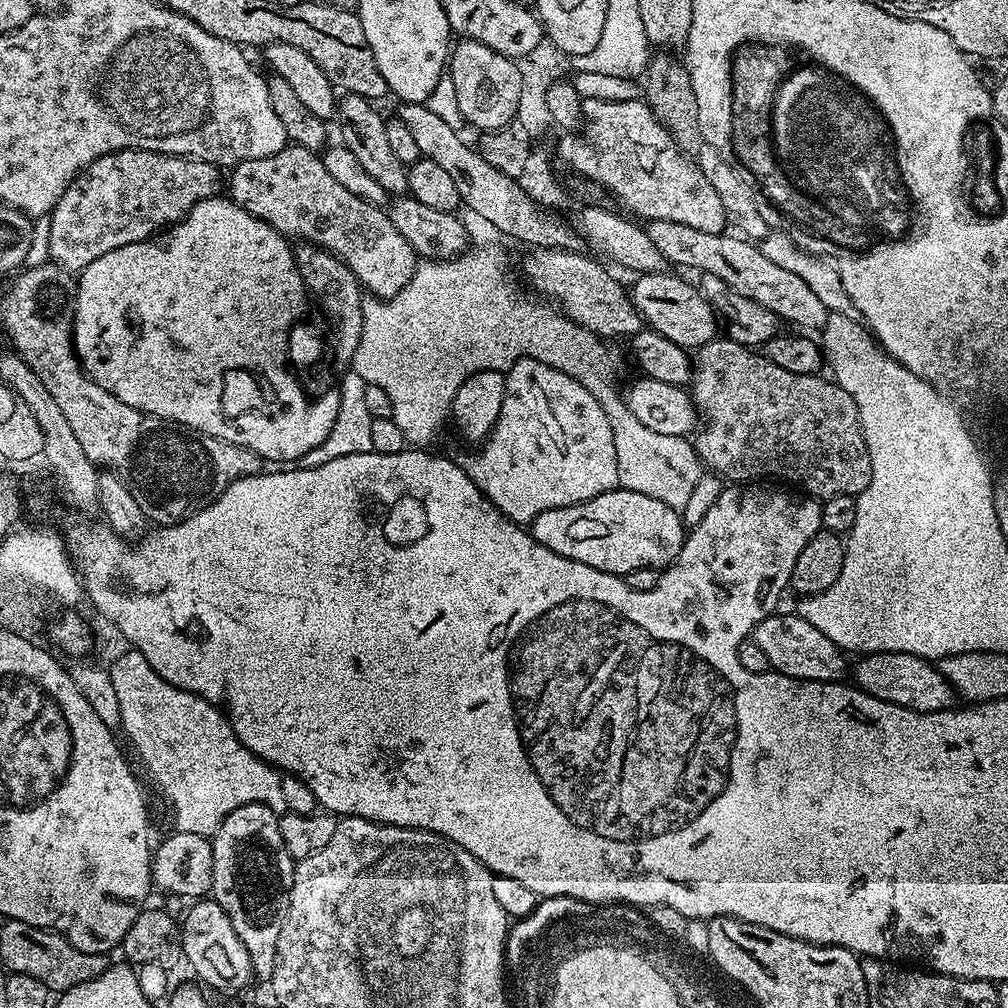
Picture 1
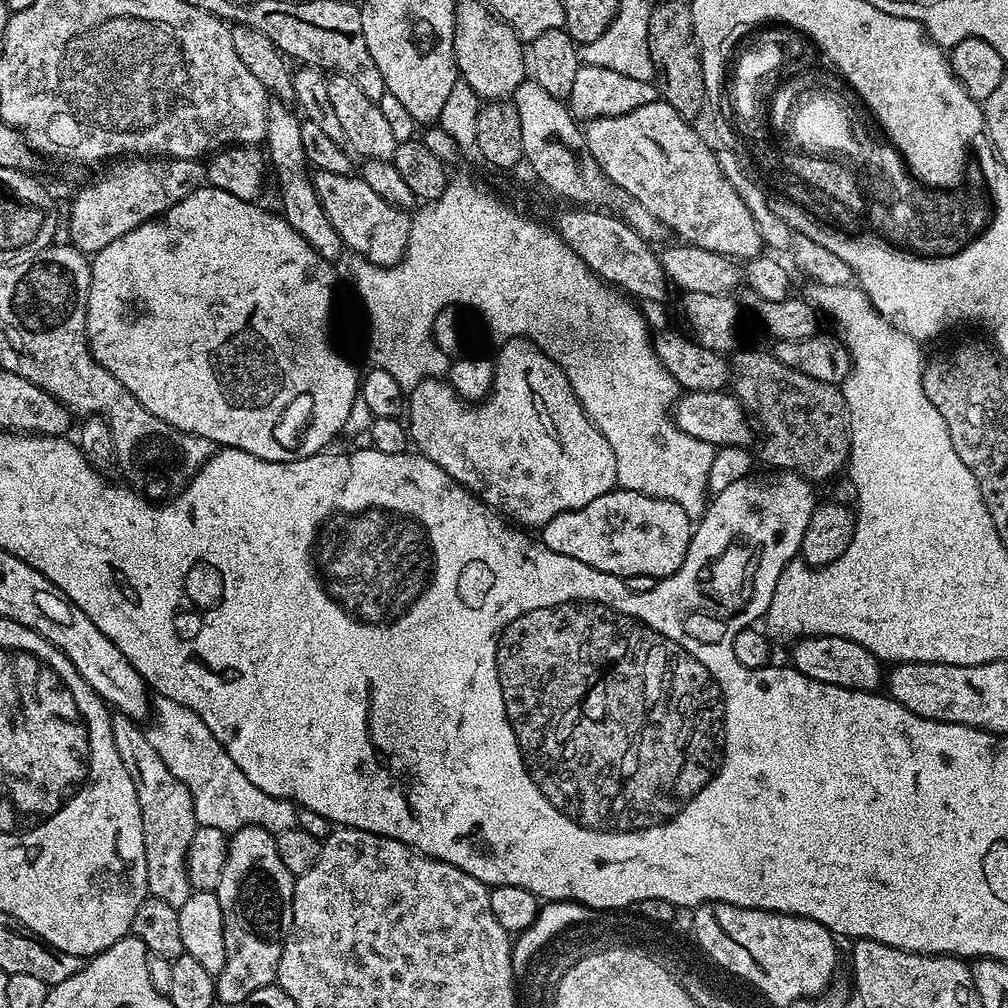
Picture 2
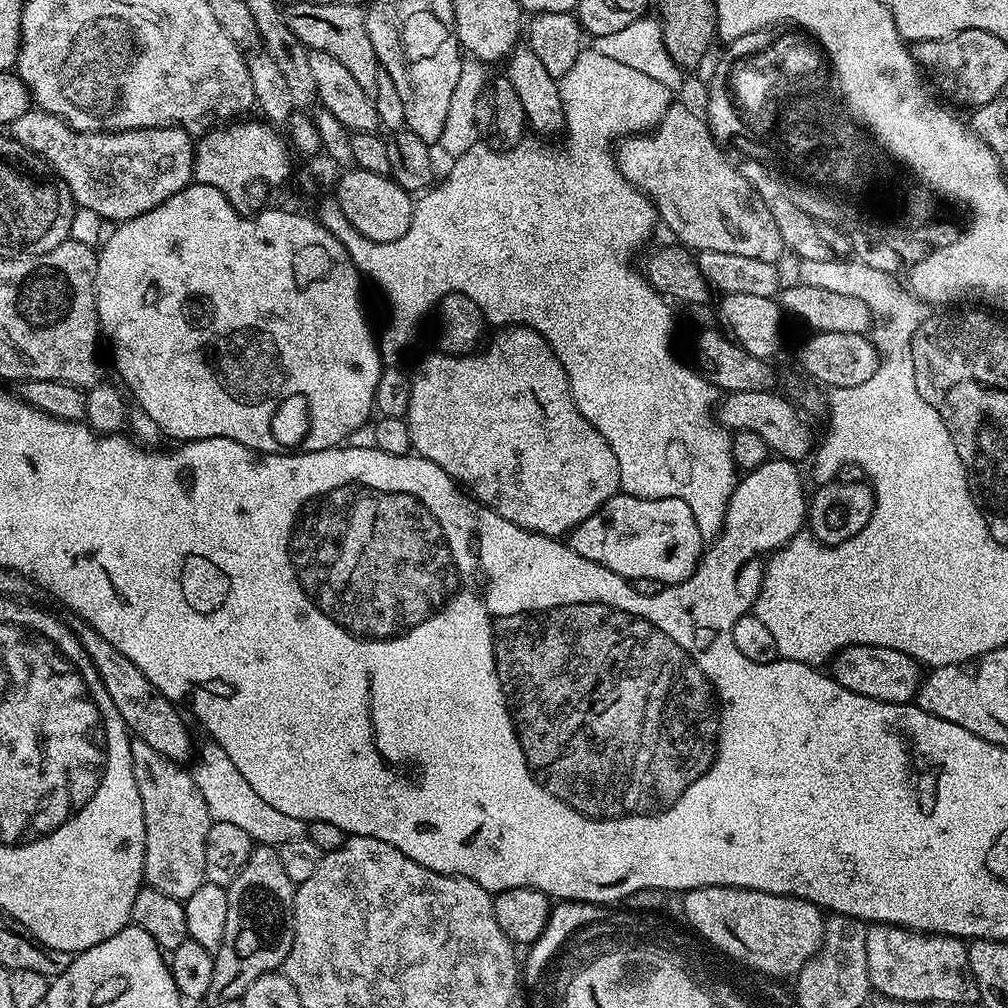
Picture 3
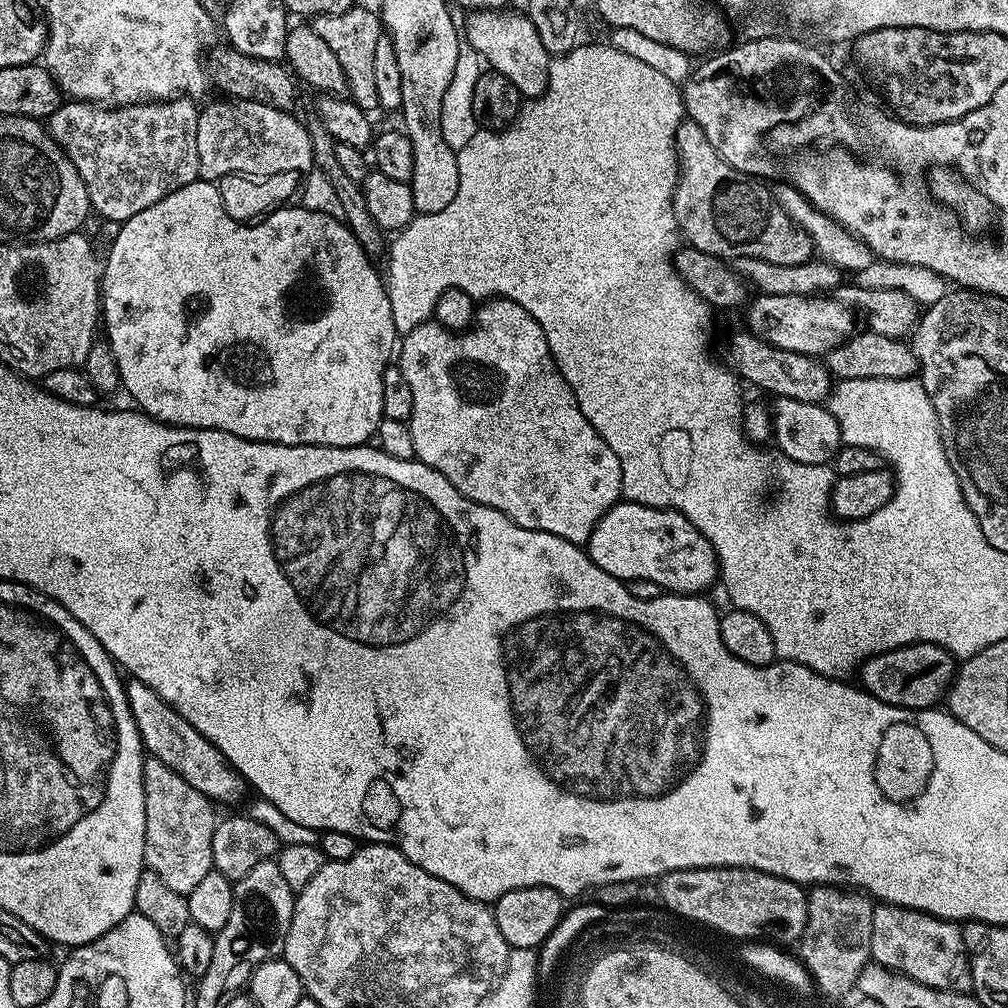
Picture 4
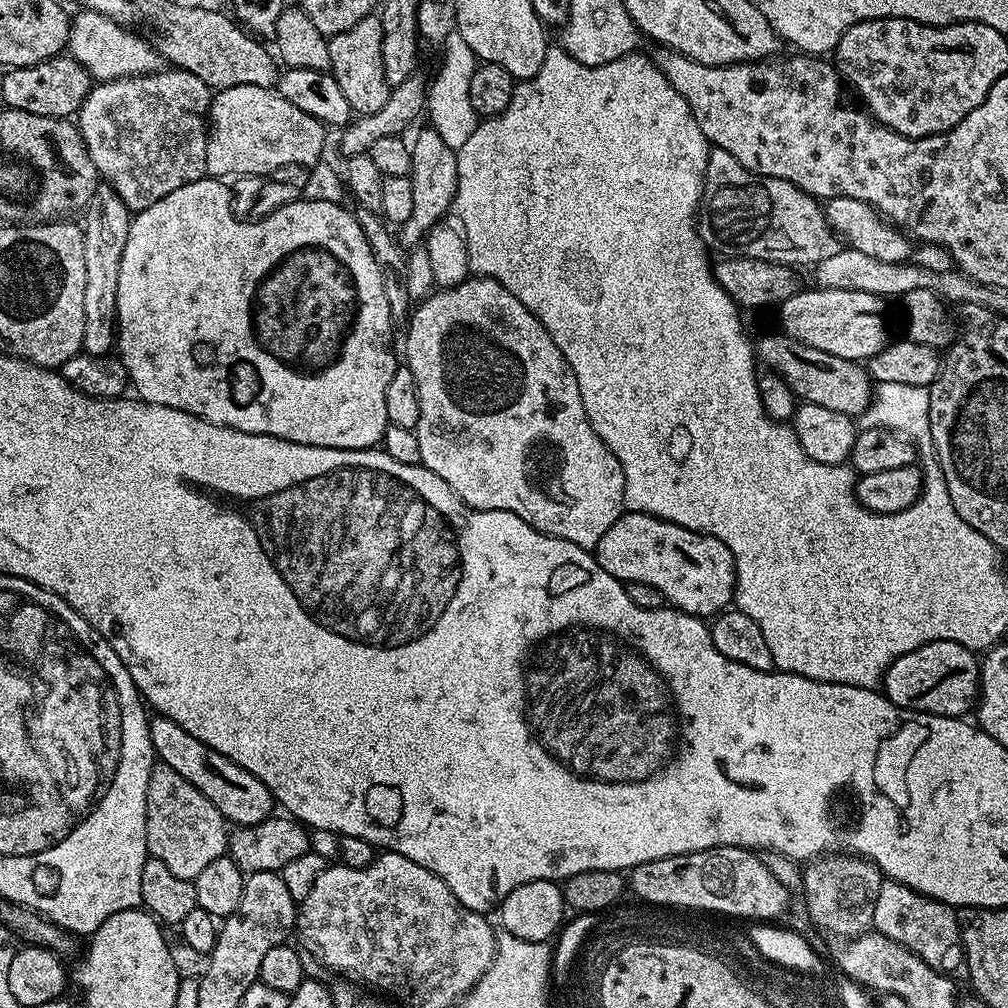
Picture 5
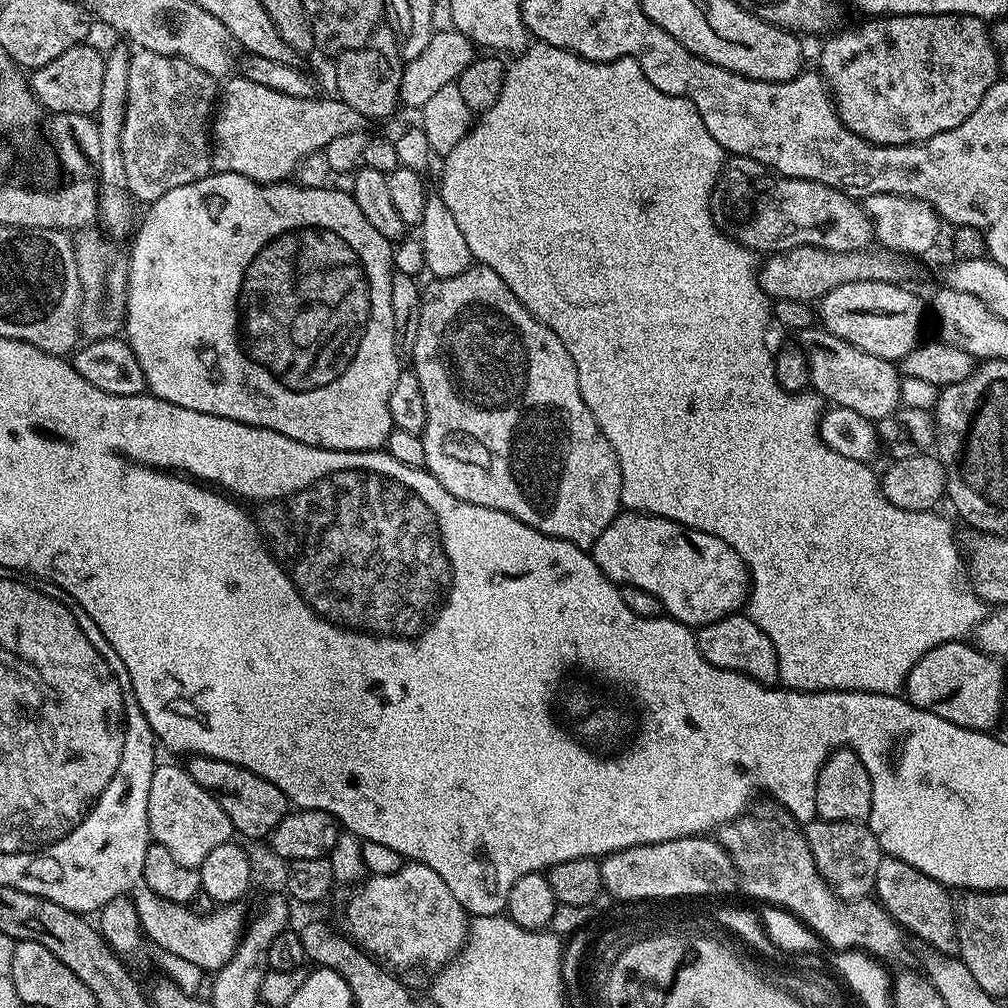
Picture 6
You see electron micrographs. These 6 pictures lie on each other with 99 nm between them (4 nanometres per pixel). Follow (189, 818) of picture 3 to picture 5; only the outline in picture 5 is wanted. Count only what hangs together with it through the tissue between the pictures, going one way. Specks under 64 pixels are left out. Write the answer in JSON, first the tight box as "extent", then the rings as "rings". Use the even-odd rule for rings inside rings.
{"extent":[146,762,230,882],"rings":[[[156,762],[146,786],[146,846],[151,859],[163,862],[178,878],[195,882],[204,867],[229,851],[230,825],[206,794],[194,790],[170,766]]]}

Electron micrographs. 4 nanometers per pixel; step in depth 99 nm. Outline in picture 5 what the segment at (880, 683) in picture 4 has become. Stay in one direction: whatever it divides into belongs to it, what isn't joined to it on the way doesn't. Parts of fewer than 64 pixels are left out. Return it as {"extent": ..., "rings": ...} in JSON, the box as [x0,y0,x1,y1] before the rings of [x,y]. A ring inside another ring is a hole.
{"extent":[883,640,980,717],"rings":[[[949,640],[918,646],[918,650],[902,654],[902,658],[884,671],[883,695],[899,708],[912,708],[915,712],[929,712],[935,716],[967,717],[978,700],[980,664],[976,656],[973,649]]]}

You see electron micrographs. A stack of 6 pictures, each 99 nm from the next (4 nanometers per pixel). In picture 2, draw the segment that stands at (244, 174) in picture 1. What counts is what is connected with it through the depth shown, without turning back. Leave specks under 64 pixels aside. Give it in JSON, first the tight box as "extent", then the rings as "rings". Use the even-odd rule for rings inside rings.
{"extent":[314,172,412,268],"rings":[[[316,172],[314,179],[320,204],[326,210],[326,218],[330,218],[334,230],[338,230],[348,252],[357,252],[380,268],[390,268],[404,257],[412,229],[412,216],[405,209],[386,202],[377,191],[366,186],[360,174]]]}

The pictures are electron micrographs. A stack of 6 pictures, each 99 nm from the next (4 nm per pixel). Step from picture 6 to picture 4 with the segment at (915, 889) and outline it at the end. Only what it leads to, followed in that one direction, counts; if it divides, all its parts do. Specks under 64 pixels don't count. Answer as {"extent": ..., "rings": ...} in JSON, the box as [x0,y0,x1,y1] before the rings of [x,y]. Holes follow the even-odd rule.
{"extent":[870,903,972,992],"rings":[[[877,903],[872,909],[870,950],[875,963],[909,976],[922,986],[951,992],[972,992],[972,971],[964,929],[959,923],[897,904]]]}

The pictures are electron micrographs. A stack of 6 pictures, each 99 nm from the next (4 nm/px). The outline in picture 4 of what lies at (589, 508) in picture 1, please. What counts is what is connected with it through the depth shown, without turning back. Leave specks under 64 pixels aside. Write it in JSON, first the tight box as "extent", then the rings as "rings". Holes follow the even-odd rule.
{"extent":[586,502,718,594],"rings":[[[618,502],[592,527],[586,545],[588,556],[606,574],[623,580],[646,578],[658,582],[658,586],[668,594],[704,594],[708,587],[718,580],[718,561],[714,546],[681,512],[672,508],[651,508],[641,504]]]}

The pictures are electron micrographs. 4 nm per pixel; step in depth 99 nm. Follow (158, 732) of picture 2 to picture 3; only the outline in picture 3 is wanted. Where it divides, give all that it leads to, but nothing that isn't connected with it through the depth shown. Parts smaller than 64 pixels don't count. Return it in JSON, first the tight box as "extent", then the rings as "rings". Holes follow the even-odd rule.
{"extent":[192,742,307,848],"rings":[[[211,742],[205,744],[200,754],[197,753],[198,760],[195,766],[192,766],[192,773],[195,784],[206,799],[207,809],[210,810],[214,822],[229,822],[241,827],[250,834],[257,845],[263,847],[277,848],[284,842],[307,835],[307,821],[279,813],[277,809],[267,805],[251,789],[250,782],[243,778],[234,762],[230,761],[229,755],[220,746]]]}

